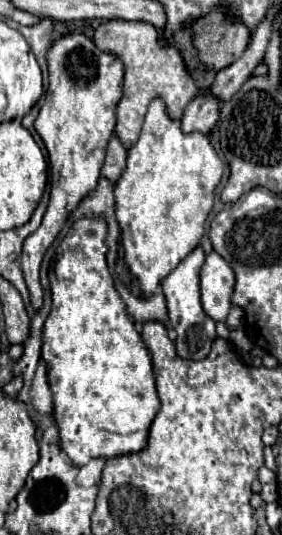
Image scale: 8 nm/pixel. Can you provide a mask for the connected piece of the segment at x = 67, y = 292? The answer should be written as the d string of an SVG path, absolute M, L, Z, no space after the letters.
M105 217L77 219L61 245L49 275L51 313L43 329L41 357L49 367L49 387L53 393L53 417L59 427L59 445L77 465L85 465L95 457L115 457L137 453L145 447L149 425L159 411L151 353L143 337L133 325L123 299L119 297L107 265L107 221Z

